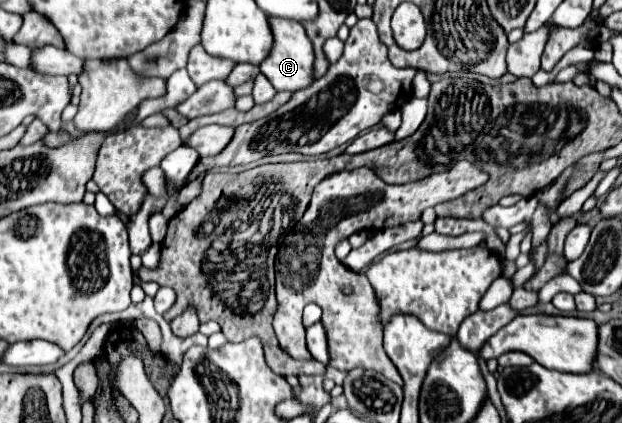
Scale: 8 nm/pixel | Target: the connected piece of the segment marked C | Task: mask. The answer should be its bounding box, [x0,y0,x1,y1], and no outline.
[259,17,313,91]

